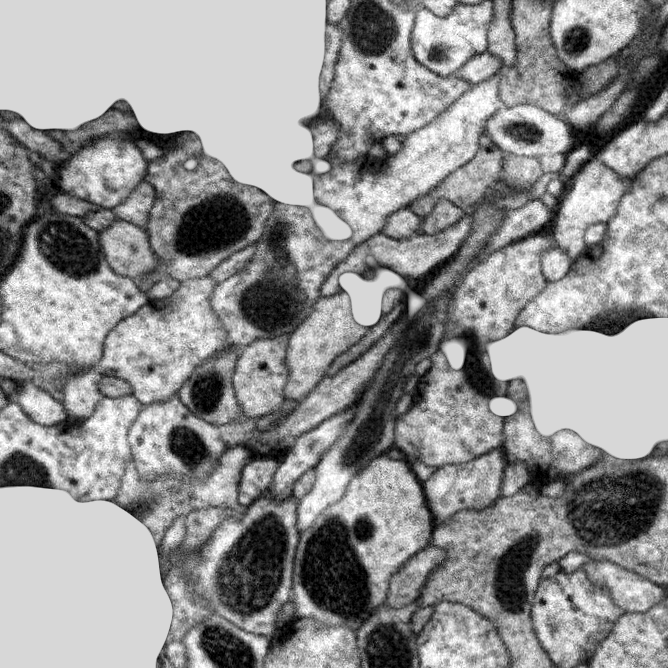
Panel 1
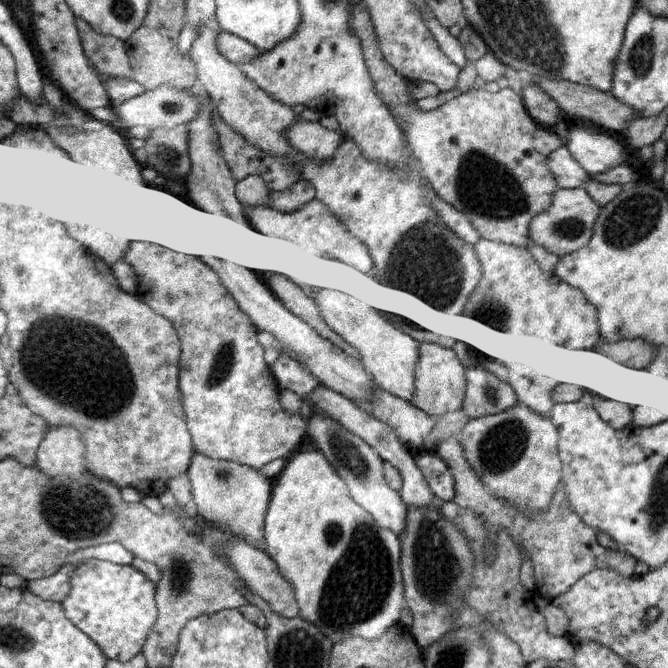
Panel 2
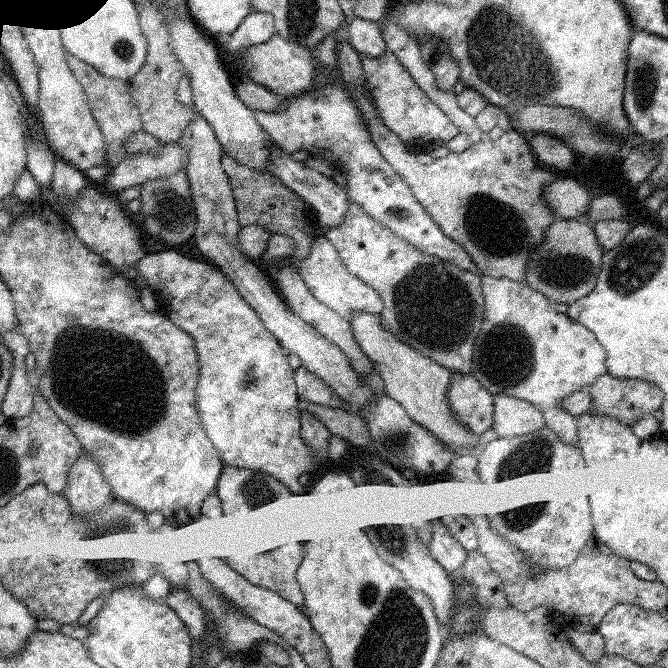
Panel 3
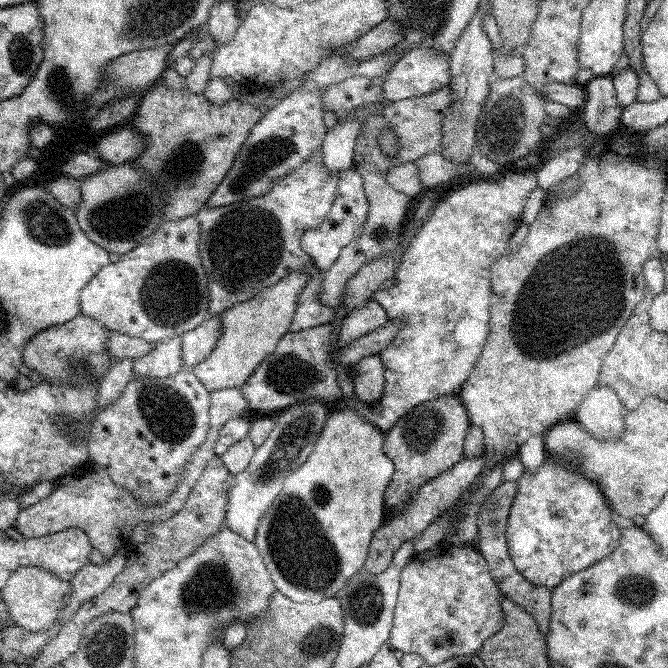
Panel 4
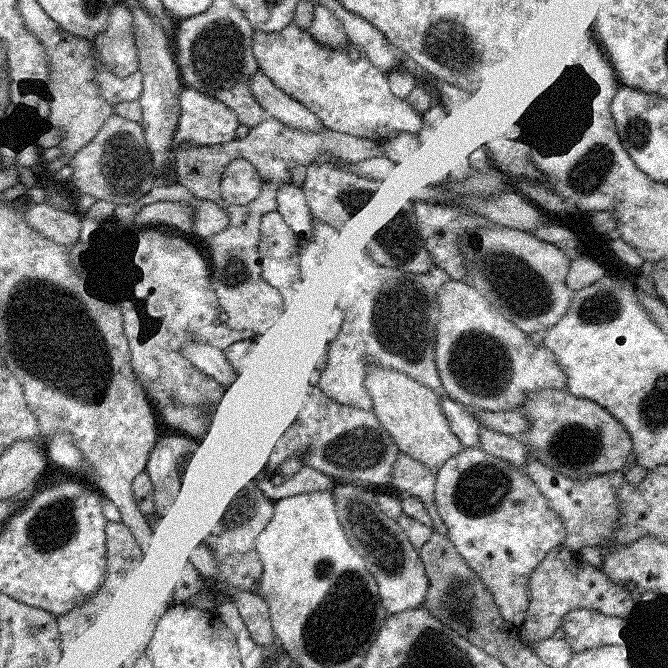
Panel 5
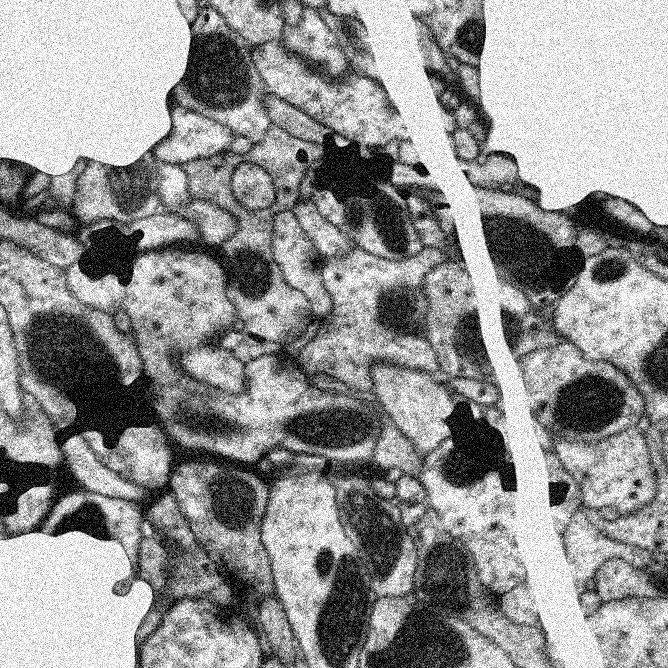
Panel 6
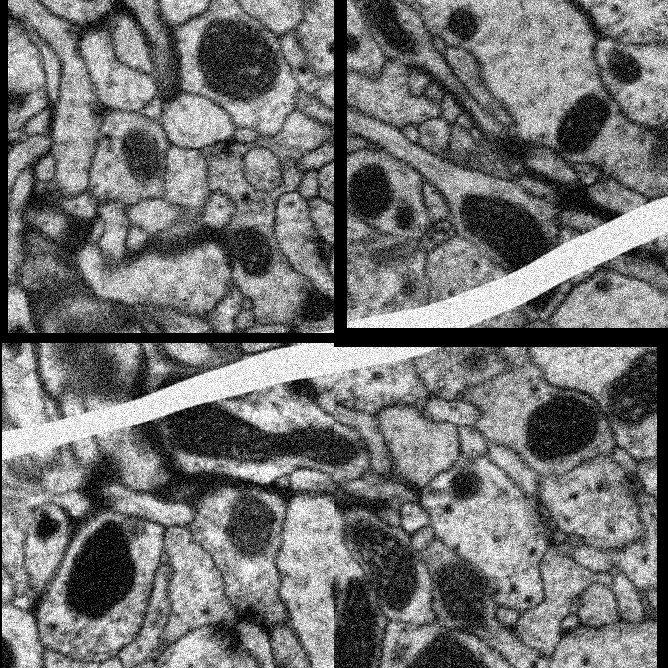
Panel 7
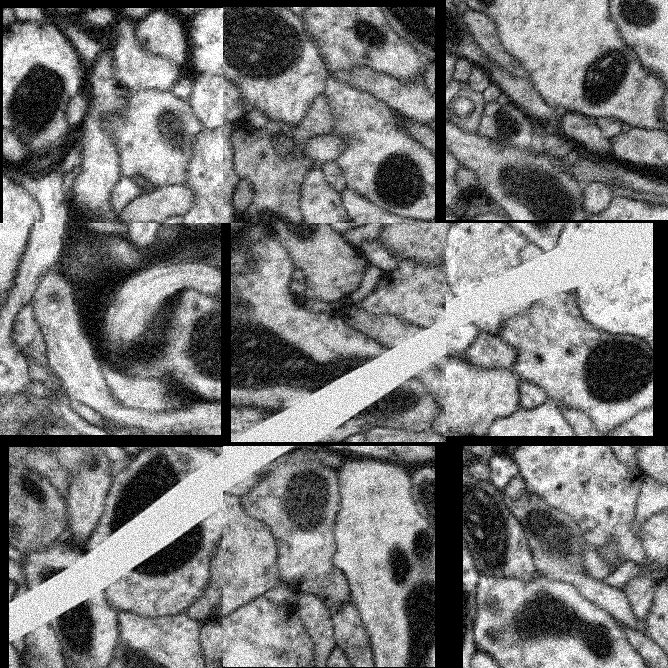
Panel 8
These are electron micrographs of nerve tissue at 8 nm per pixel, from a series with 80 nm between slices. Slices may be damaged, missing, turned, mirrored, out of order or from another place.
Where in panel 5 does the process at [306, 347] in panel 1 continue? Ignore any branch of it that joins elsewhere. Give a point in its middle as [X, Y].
[415, 415]

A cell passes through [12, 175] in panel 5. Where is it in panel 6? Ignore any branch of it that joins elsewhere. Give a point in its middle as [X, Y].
[62, 249]

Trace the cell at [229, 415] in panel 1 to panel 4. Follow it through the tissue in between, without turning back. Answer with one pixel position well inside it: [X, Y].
[165, 359]

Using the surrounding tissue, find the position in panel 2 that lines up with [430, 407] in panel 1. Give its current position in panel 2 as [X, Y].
[264, 401]

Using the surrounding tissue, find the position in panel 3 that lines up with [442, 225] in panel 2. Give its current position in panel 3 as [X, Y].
[454, 265]

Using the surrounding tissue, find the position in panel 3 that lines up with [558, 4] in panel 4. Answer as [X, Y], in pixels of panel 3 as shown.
[103, 85]

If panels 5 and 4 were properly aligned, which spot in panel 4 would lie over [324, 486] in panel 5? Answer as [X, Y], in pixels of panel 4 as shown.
[331, 416]

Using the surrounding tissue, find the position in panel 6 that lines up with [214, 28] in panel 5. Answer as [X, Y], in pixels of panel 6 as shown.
[208, 37]

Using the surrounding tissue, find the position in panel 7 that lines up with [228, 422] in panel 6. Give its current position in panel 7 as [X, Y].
[251, 439]

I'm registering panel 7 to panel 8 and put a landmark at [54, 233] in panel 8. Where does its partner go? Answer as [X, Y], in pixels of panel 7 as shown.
[17, 266]

